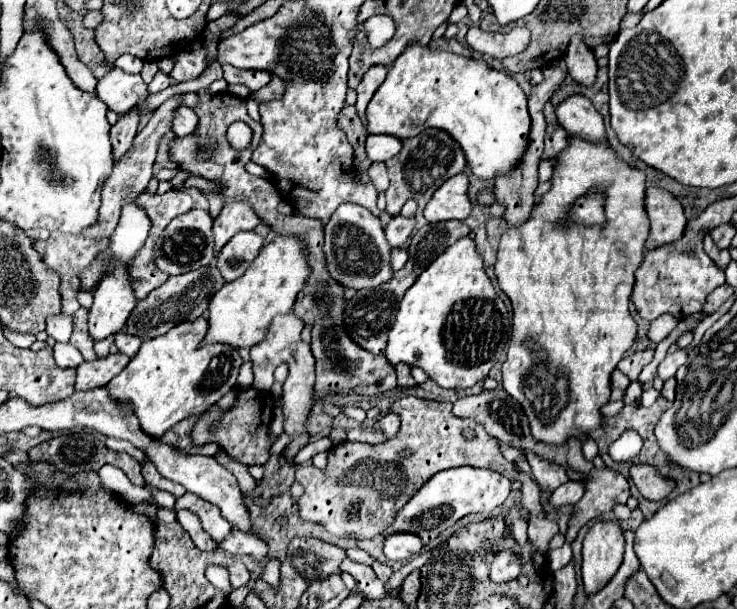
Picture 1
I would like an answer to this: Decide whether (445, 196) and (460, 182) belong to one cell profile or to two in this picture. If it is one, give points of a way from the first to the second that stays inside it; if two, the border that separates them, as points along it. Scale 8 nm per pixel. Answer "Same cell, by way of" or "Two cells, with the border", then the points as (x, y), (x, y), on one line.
Same cell, by way of (444, 191)

